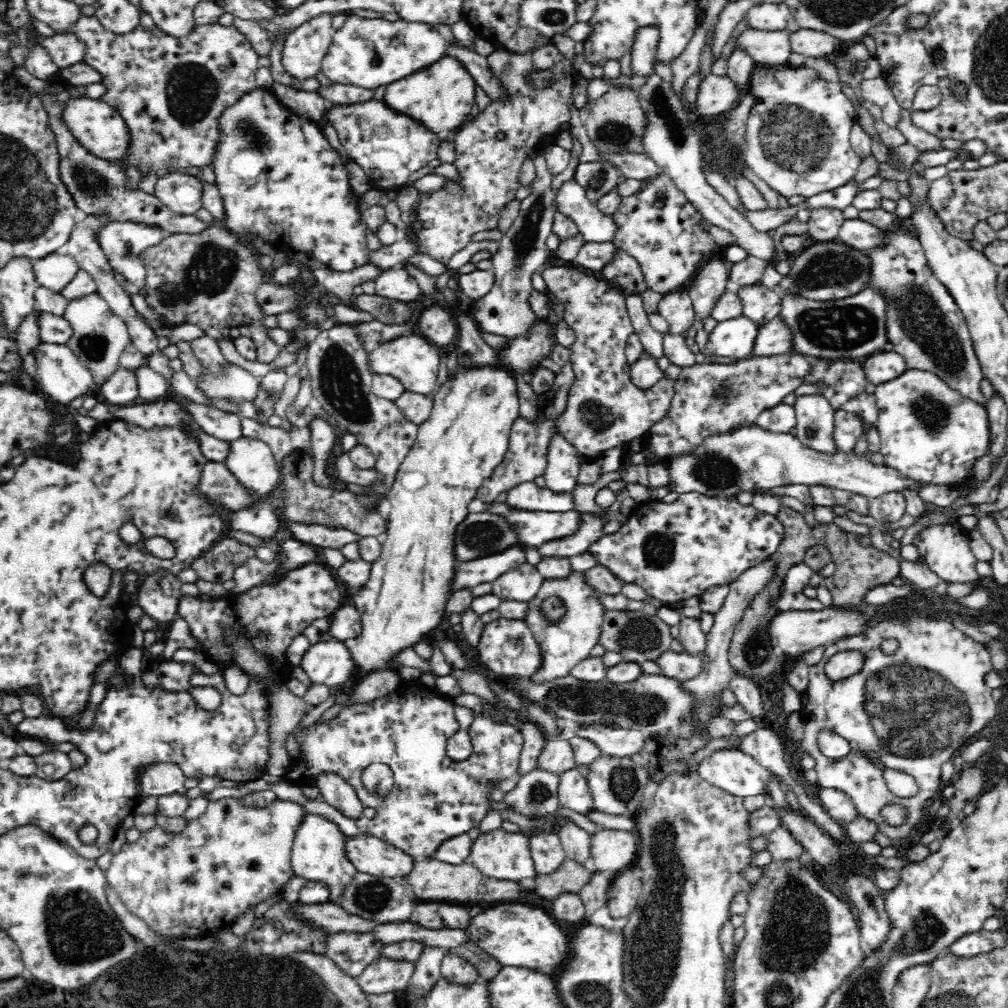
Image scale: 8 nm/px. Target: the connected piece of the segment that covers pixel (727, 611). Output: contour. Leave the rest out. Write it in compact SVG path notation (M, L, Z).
M767 559L762 564L754 568L750 568L744 572L735 582L729 585L729 592L723 602L723 608L714 615L714 626L712 630L705 634L706 644L704 650L700 652L700 659L702 659L702 670L690 680L687 680L687 688L696 693L696 697L701 700L706 700L715 693L722 694L723 691L729 687L730 678L732 678L733 668L729 661L729 646L732 640L734 631L738 622L742 619L743 613L747 606L752 602L754 597L762 587L765 586L766 581L773 576L773 564L769 563Z

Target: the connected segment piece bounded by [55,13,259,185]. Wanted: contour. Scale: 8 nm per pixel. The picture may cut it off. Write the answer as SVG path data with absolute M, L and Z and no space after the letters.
M82 13L68 26L55 34L74 35L84 43L84 58L88 67L104 75L103 84L108 92L101 100L108 102L127 122L132 130L132 146L128 158L120 163L130 176L130 183L138 185L140 171L137 169L159 170L171 166L185 171L189 166L209 166L213 158L213 149L218 138L218 117L225 106L232 105L245 93L256 89L255 73L258 70L259 55L250 41L234 25L224 26L218 21L214 24L195 25L186 36L170 36L165 30L154 26L144 28L136 24L130 32L124 34L110 32L99 18Z

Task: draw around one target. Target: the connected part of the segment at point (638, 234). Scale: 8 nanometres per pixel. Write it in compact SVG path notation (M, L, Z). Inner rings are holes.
M663 170L642 180L639 192L620 201L612 215L616 224L612 242L637 260L648 289L662 295L671 293L718 250L718 244L706 230L707 218Z

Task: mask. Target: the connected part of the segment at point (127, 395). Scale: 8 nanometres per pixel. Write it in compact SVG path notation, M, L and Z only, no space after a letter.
M118 367L116 372L107 378L107 381L98 386L101 396L104 396L104 402L112 404L130 404L138 396L138 383L136 377L130 369Z

